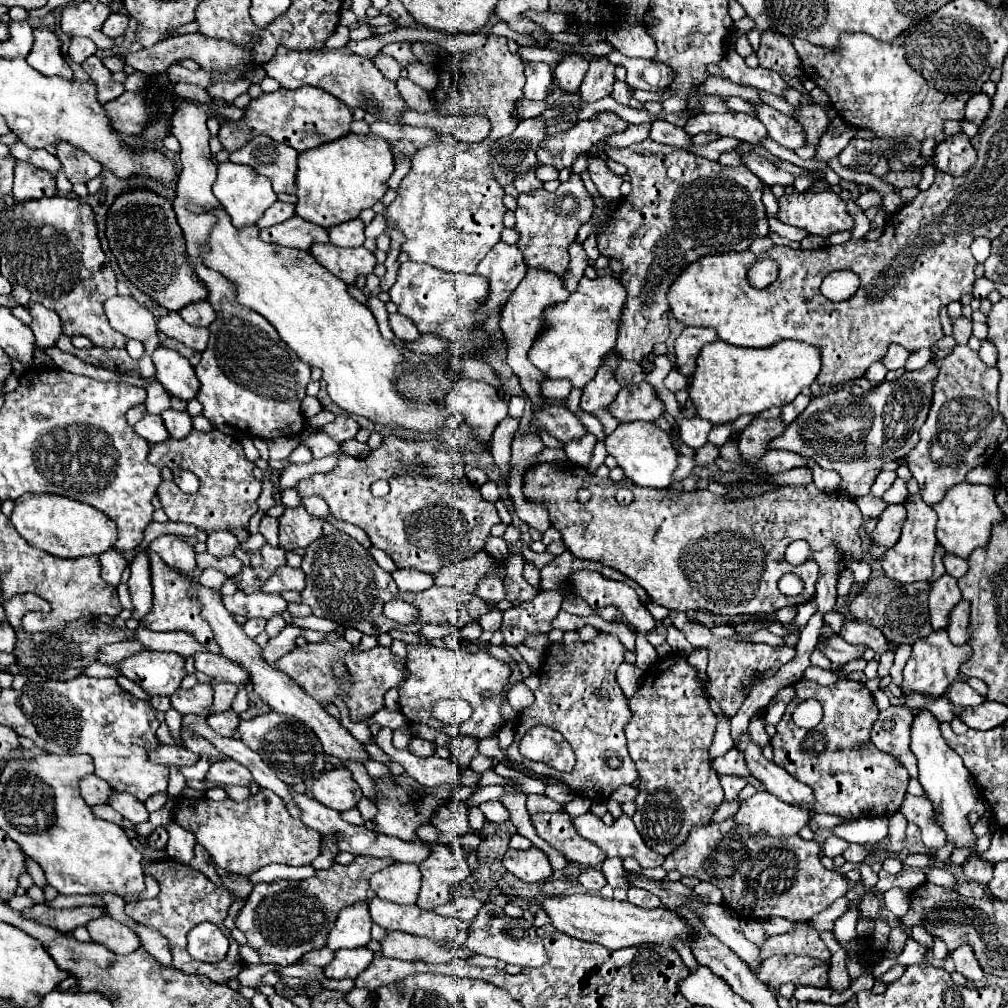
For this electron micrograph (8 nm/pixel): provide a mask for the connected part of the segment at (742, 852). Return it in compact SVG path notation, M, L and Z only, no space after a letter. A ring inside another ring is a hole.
M733 819L695 827L689 841L665 857L663 869L677 869L681 875L693 875L717 885L723 891L723 905L743 919L779 915L789 921L809 921L849 889L841 873L821 863L821 845L817 841L805 841L799 835L749 835L749 831L735 827Z

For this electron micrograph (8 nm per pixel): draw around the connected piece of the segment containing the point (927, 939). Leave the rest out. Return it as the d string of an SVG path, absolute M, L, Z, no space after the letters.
M914 926L911 929L911 937L927 949L931 949L933 946L933 938L921 926Z

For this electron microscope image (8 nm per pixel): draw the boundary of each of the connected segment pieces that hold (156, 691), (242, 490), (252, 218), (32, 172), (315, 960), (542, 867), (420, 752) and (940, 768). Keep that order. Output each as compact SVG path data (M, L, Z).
M141 651L119 665L121 675L139 683L151 695L173 695L185 673L185 659L177 653Z
M193 431L185 439L167 439L165 443L157 443L149 451L149 463L157 467L179 467L195 473L201 481L201 487L193 495L185 495L183 491L159 491L163 509L171 521L183 521L189 525L195 525L199 531L213 533L213 531L235 531L235 529L249 529L249 519L257 513L257 499L261 495L261 481L255 479L253 467L255 463L249 461L241 449L239 439L225 435L221 431L211 431L211 433L201 433Z
M231 161L217 165L217 179L213 183L213 193L221 201L223 209L229 213L229 217L233 219L233 225L237 229L257 225L257 221L263 217L263 213L277 201L277 195L271 189L271 181L267 177L261 177L249 165L237 165Z
M25 161L15 163L15 185L13 185L13 199L17 203L29 201L29 199L41 199L55 195L55 177L51 177L47 171L37 169Z
M327 947L317 949L317 951L309 951L309 953L303 955L301 961L311 963L311 965L315 965L315 967L325 967L325 965L329 965L329 963L333 961L333 951L329 951Z
M509 847L503 857L503 865L509 873L513 873L525 883L543 883L551 877L551 863L547 855L537 847L529 851Z
M413 737L411 741L409 741L409 747L407 747L413 755L417 755L417 757L429 757L429 755L433 755L433 751L435 751L435 743L431 743L431 741L425 741L425 739L421 739L421 737Z
M919 709L919 713L913 717L911 751L917 757L919 783L923 785L929 801L935 807L935 817L941 823L941 827L945 829L947 841L951 841L955 847L973 845L975 835L971 833L967 813L975 812L981 815L987 811L987 805L983 801L981 793L977 791L973 777L965 769L961 757L957 757L957 753L953 753L953 749L949 749L949 745L945 743L941 729L939 729L939 721L927 709Z

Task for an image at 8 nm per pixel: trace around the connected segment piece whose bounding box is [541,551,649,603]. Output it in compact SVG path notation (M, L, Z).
M569 551L561 553L559 557L555 557L553 563L549 563L549 565L545 565L545 567L541 569L541 585L543 585L541 589L557 589L557 585L559 585L561 581L565 581L565 579L567 579L573 571L577 571L577 569L599 571L599 573L601 573L603 577L607 577L607 579L623 581L623 583L627 583L629 587L633 587L633 589L637 591L641 603L649 603L649 595L645 593L645 589L641 589L635 581L631 581L631 579L625 577L623 573L619 573L619 571L615 571L615 569L609 569L609 567L605 567L605 565L601 565L601 563L595 563L595 561L577 559L577 557L573 557L573 553L569 553Z

